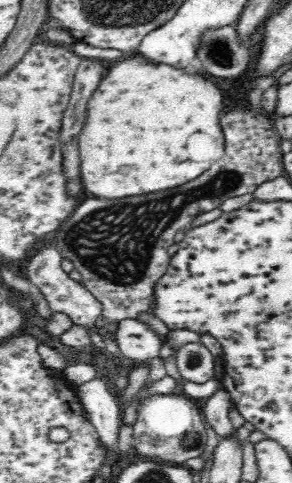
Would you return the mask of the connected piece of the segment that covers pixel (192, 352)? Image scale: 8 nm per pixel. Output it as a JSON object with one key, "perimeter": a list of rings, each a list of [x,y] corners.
{"perimeter":[[[186,343],[178,349],[174,359],[179,373],[186,381],[201,385],[214,377],[215,361],[203,344]]]}

